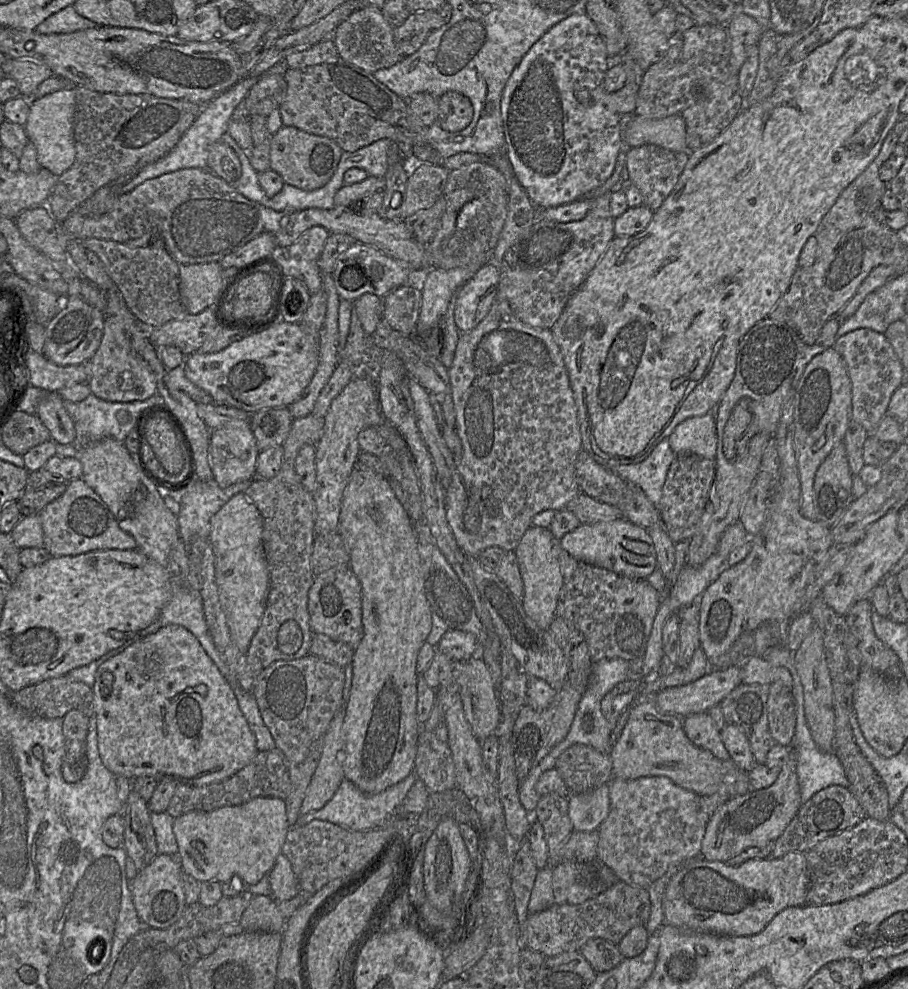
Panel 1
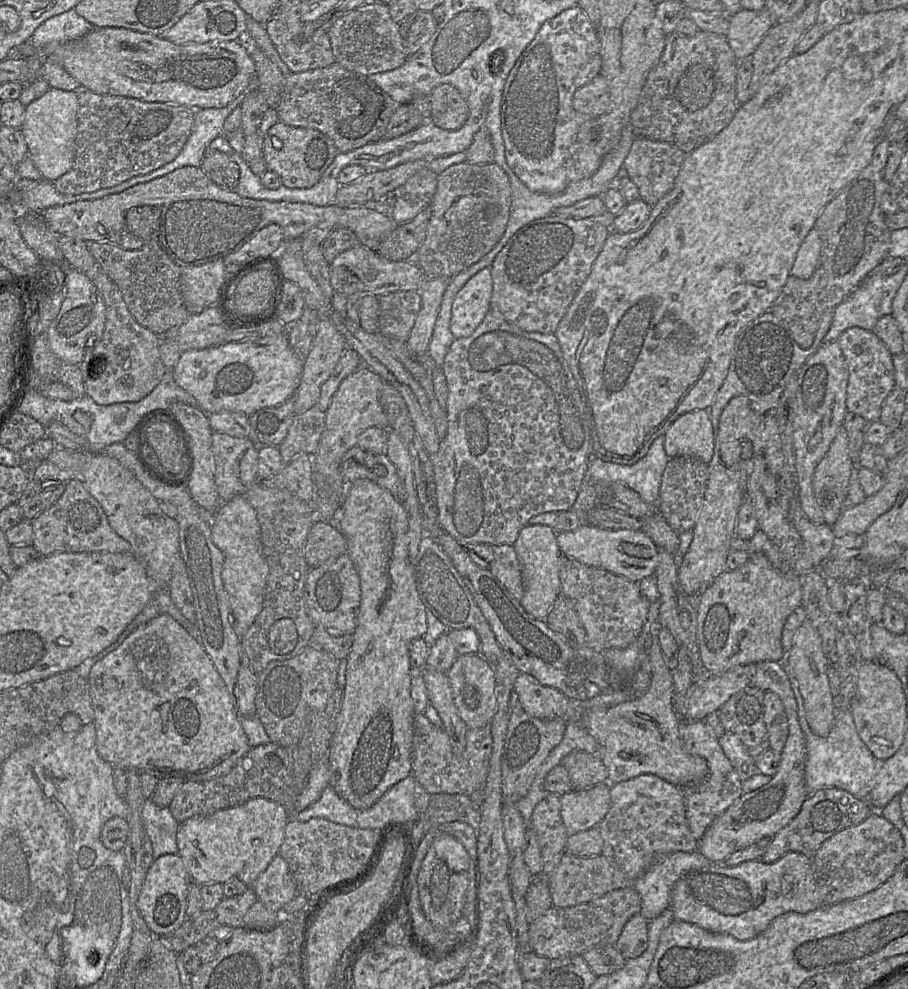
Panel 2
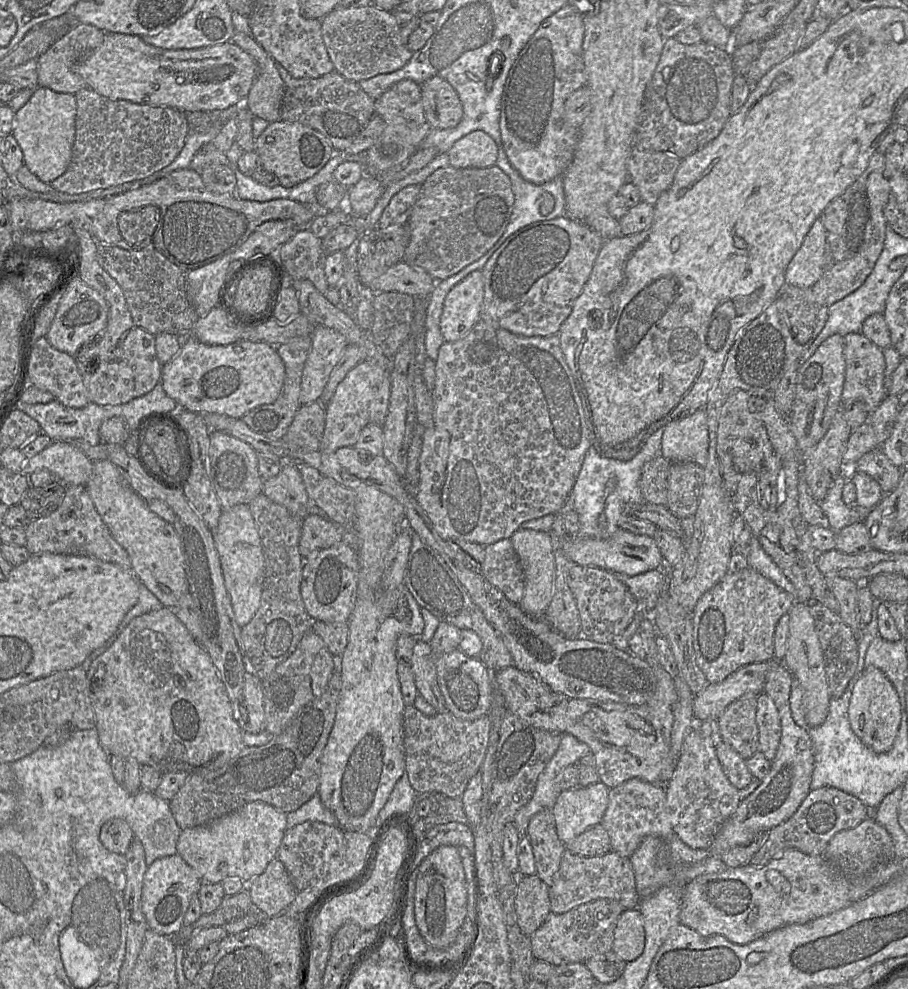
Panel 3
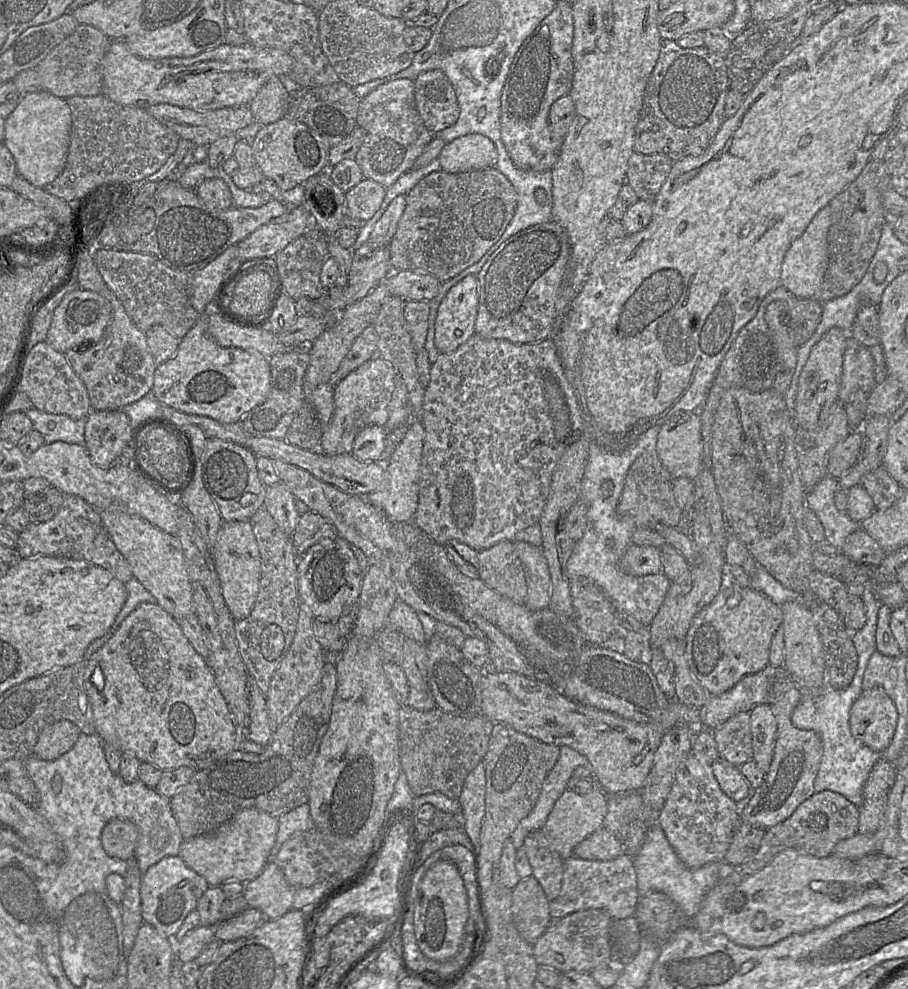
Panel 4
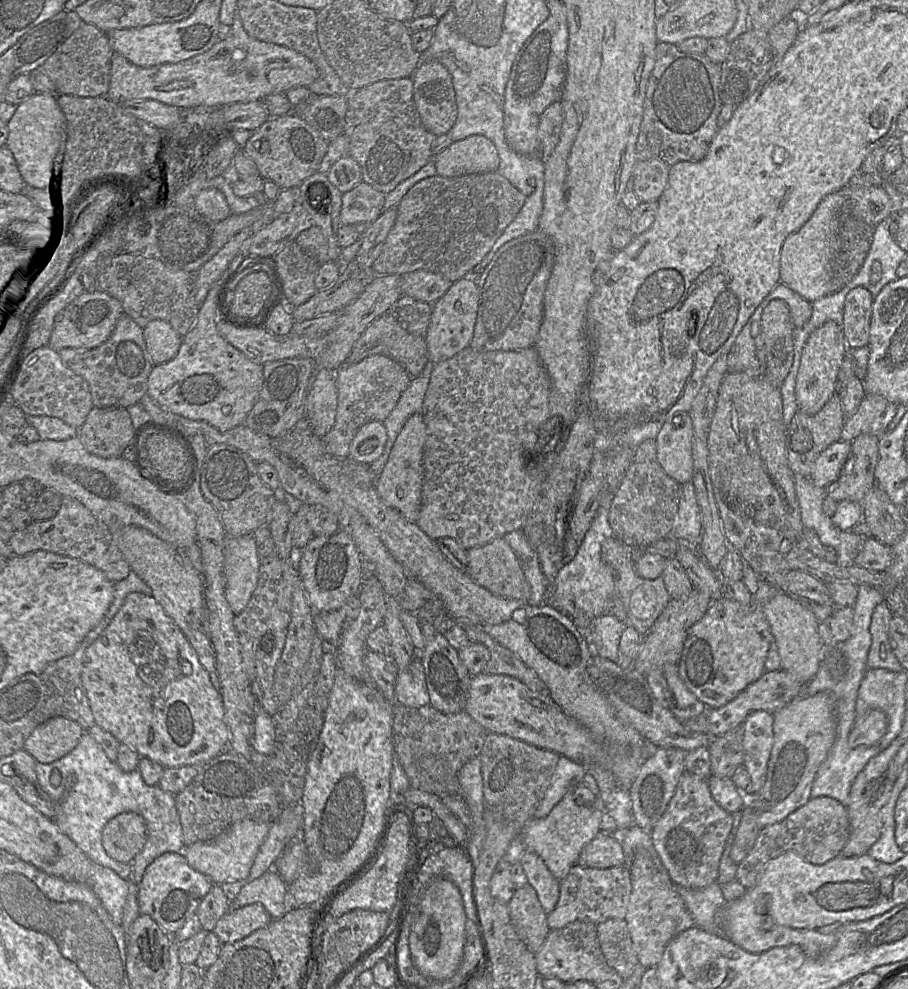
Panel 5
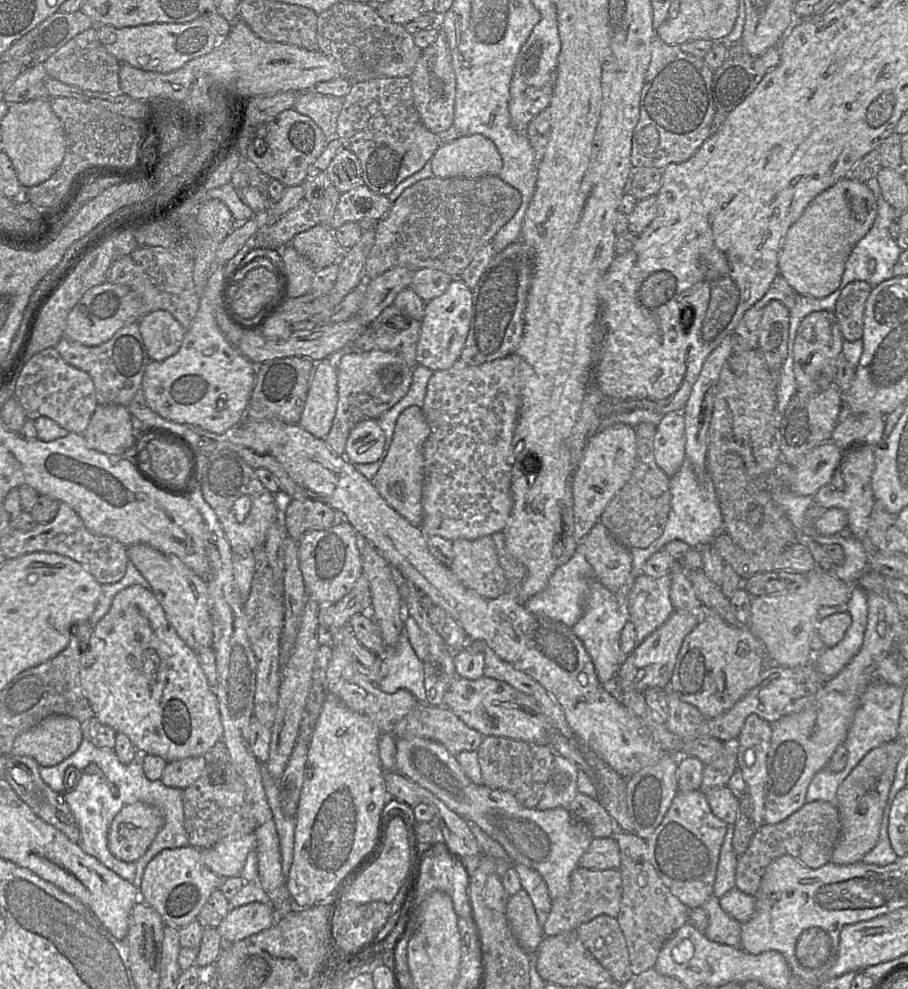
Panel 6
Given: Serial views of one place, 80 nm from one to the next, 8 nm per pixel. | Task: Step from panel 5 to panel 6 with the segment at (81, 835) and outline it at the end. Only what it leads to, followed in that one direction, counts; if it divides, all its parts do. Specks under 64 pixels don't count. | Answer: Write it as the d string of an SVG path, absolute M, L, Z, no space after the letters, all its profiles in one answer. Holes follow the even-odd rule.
M83 739L78 749L72 755L55 766L40 766L39 774L42 780L51 789L58 793L62 793L64 796L65 801L68 804L80 830L80 836L77 844L81 847L81 849L88 855L95 857L104 866L114 871L121 878L129 882L133 882L133 885L138 889L140 889L142 883L144 870L152 858L154 858L163 849L179 848L189 845L187 833L184 827L184 811L182 801L183 789L168 787L164 785L160 779L155 781L149 780L143 772L141 753L138 753L133 761L131 761L129 764L123 764L119 761L114 749L98 748L89 740ZM69 767L76 768L80 772L80 778L76 785L76 777L74 777L74 784L72 785L71 789L67 791L67 783L65 790L64 774ZM135 802L142 802L159 808L164 816L164 824L144 855L142 855L136 862L124 862L114 857L110 852L107 841L108 830L112 820L122 809L122 807Z

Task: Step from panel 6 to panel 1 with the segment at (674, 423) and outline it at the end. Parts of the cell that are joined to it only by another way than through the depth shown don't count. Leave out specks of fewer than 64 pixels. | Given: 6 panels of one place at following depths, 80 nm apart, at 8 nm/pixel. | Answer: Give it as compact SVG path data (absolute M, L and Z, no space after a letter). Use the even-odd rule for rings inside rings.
M713 413L684 420L675 427L667 440L676 455L696 454L715 459L717 434Z

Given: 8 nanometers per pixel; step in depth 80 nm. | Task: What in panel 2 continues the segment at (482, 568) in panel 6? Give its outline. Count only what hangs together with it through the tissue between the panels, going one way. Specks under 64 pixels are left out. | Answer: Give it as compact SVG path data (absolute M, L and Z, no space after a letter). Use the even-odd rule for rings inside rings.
M499 545L493 547L494 558L489 571L505 586L508 592L518 601L523 598L521 566L514 546Z

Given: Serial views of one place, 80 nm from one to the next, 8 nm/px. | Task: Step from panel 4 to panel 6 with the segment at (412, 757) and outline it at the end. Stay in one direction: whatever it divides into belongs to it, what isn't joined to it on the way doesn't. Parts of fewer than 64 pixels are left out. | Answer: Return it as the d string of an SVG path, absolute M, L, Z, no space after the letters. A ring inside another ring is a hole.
M418 703L393 729L396 739L422 737L442 744L453 756L462 751L477 751L484 736L469 727L445 706Z

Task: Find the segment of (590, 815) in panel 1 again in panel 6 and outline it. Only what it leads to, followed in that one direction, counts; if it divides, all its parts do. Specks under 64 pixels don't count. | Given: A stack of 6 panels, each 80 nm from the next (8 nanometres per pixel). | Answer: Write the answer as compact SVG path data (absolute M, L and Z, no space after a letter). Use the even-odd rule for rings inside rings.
M422 737L396 739L395 769L429 790L466 821L476 823L504 848L513 864L522 864L537 871L546 882L552 900L569 893L571 873L579 867L579 860L594 837L586 823L572 819L567 808L557 807L544 811L526 808L509 791L492 789L485 784L475 784L466 776L456 757L442 744Z

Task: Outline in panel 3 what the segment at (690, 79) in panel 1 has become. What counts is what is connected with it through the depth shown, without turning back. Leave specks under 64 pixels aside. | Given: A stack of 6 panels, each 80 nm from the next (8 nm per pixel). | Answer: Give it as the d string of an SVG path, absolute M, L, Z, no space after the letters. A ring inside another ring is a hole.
M676 37L665 39L659 62L644 93L634 146L645 151L672 153L684 159L709 144L719 135L732 114L731 93L735 77L731 48L721 49L704 41L687 45Z

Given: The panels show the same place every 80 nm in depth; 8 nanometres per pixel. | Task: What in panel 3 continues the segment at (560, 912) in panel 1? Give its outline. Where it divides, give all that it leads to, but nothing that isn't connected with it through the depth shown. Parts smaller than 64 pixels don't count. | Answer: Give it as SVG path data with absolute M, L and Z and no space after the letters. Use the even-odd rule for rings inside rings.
M597 899L579 905L565 913L548 915L544 923L530 936L535 960L552 966L582 962L612 950L614 930L625 908L616 900Z

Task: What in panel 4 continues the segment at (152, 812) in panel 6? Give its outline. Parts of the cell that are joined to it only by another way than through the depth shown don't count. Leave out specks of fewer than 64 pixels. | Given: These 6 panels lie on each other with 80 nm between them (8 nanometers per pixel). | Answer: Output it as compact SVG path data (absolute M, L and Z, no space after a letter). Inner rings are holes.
M112 819L102 830L102 847L110 857L127 861L135 857L138 837L138 828L131 821Z

